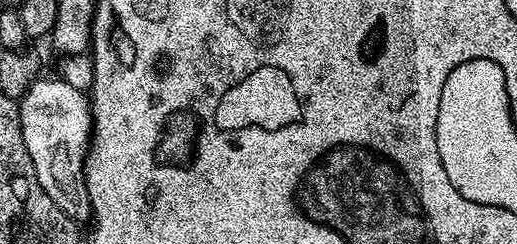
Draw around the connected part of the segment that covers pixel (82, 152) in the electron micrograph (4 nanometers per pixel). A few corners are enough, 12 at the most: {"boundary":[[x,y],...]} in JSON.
{"boundary":[[39,77],[19,100],[43,193],[88,220],[88,94]]}

